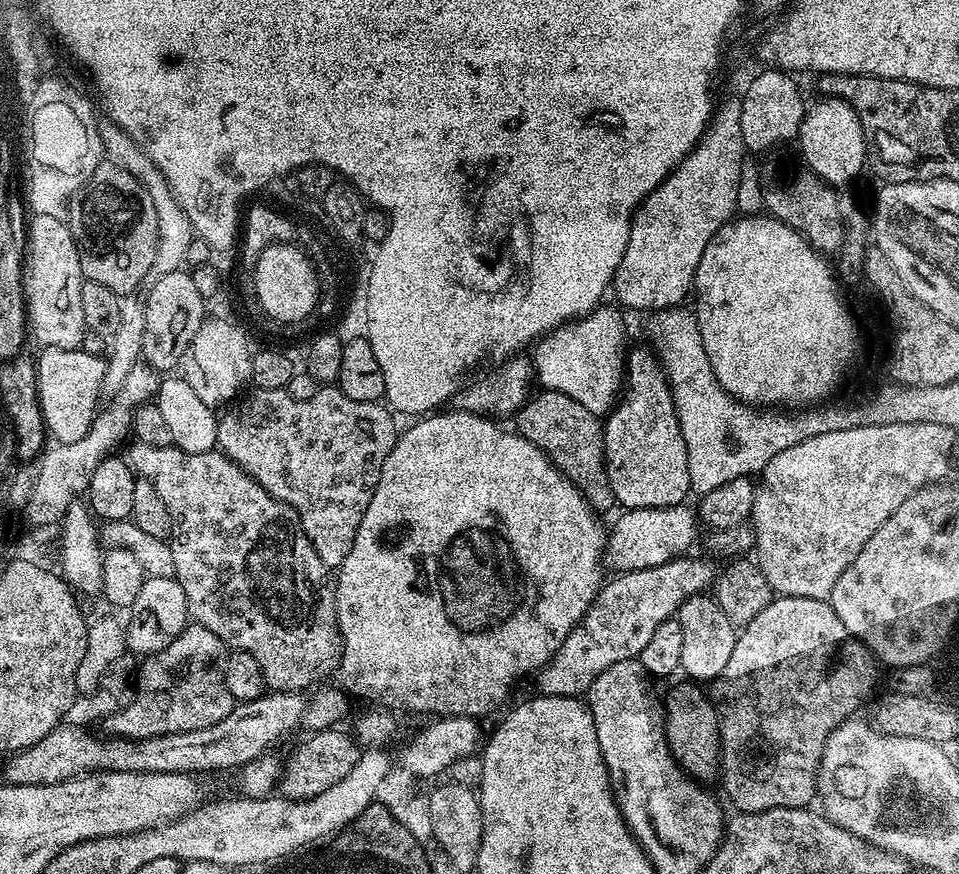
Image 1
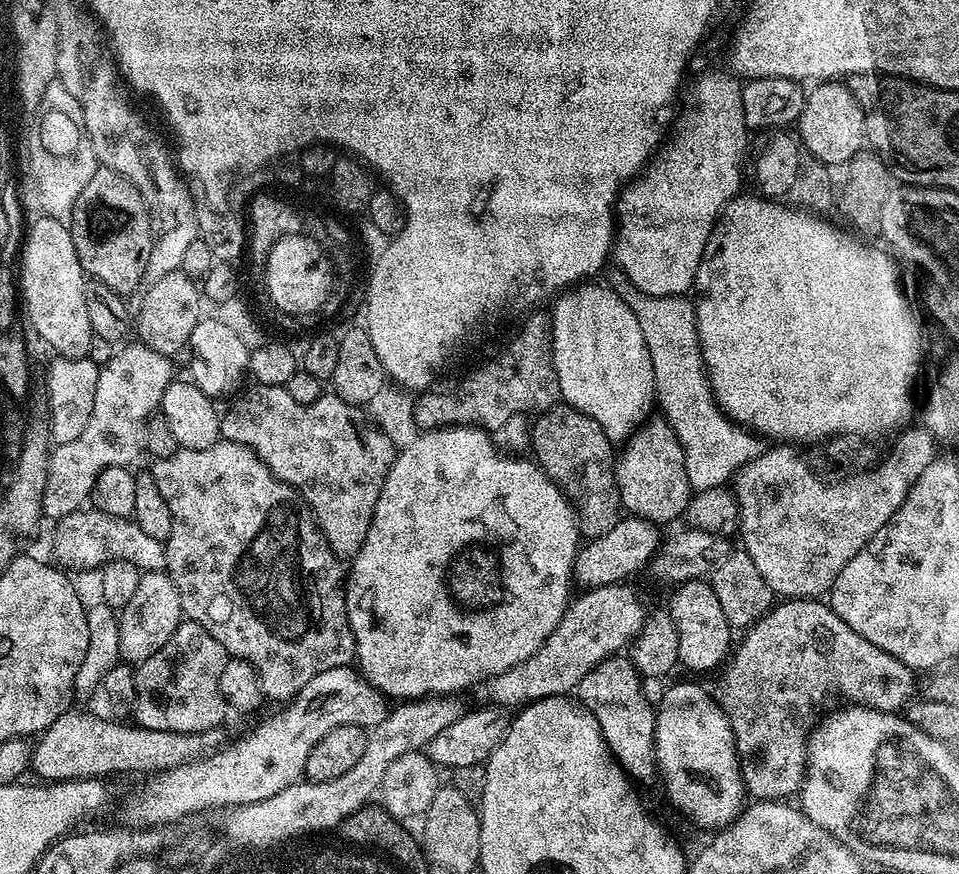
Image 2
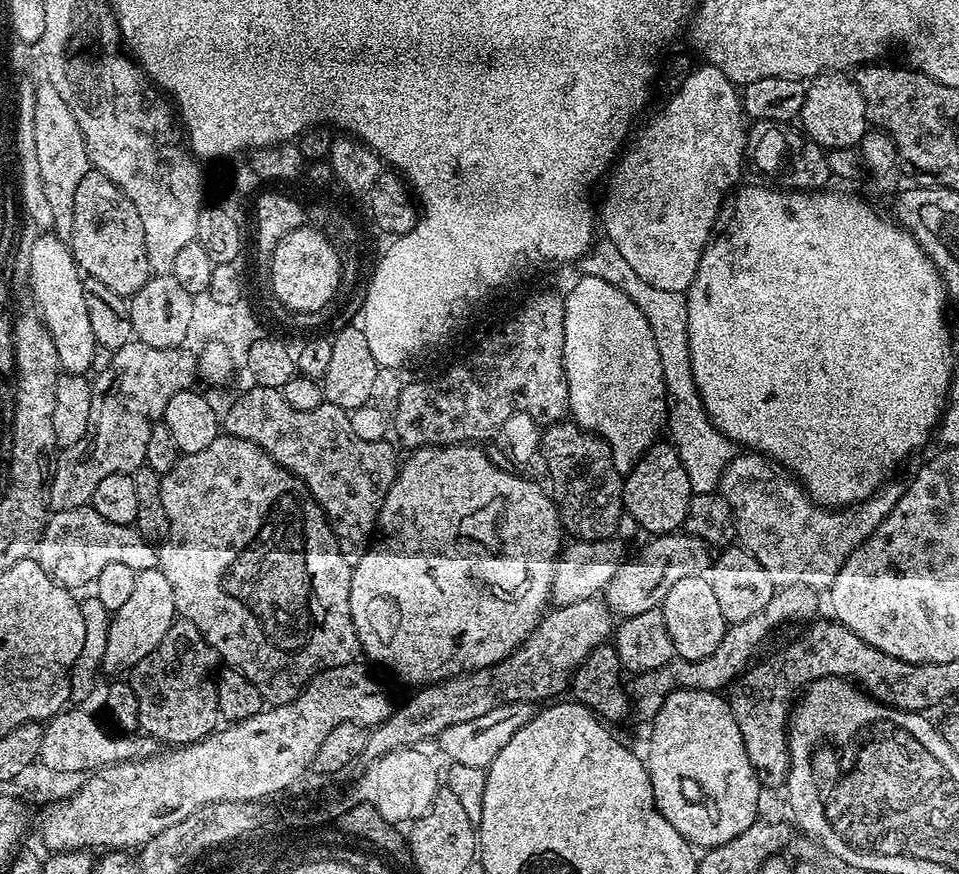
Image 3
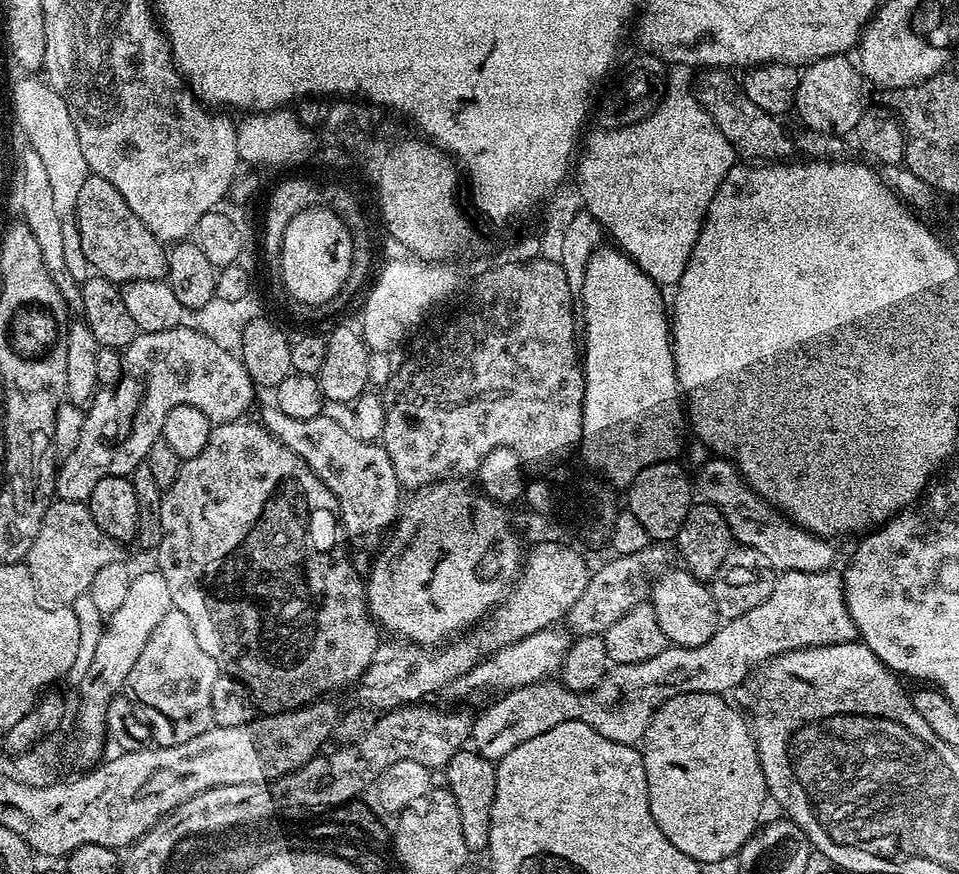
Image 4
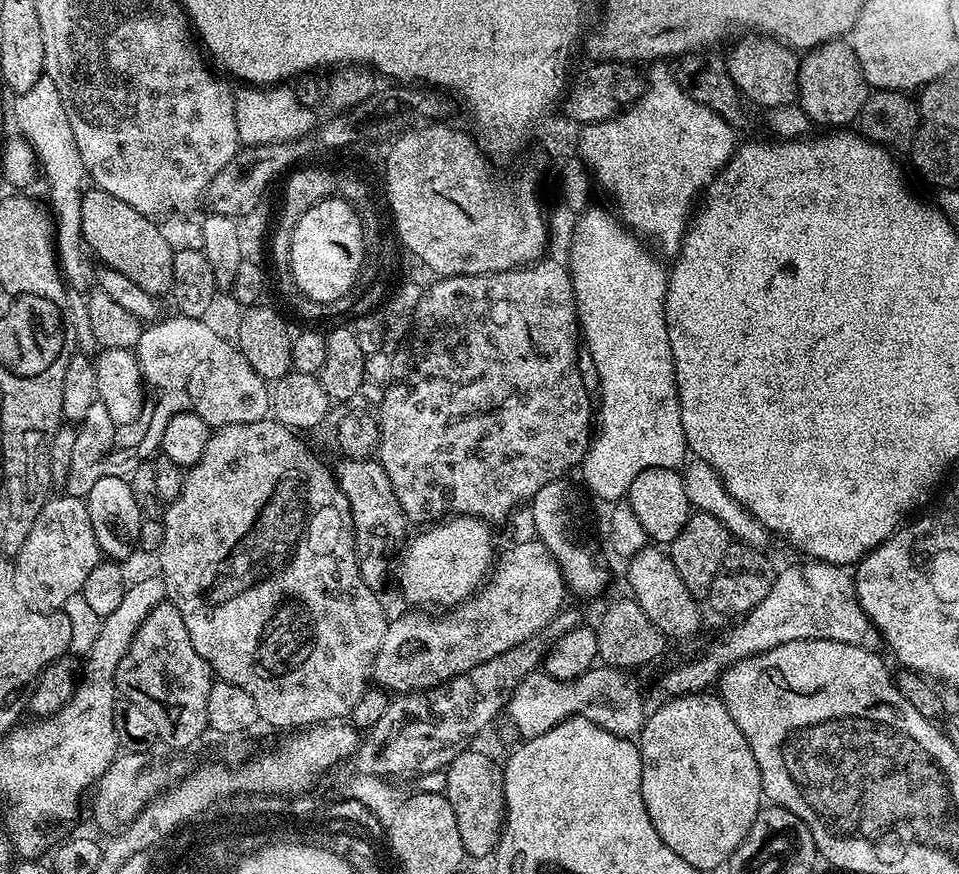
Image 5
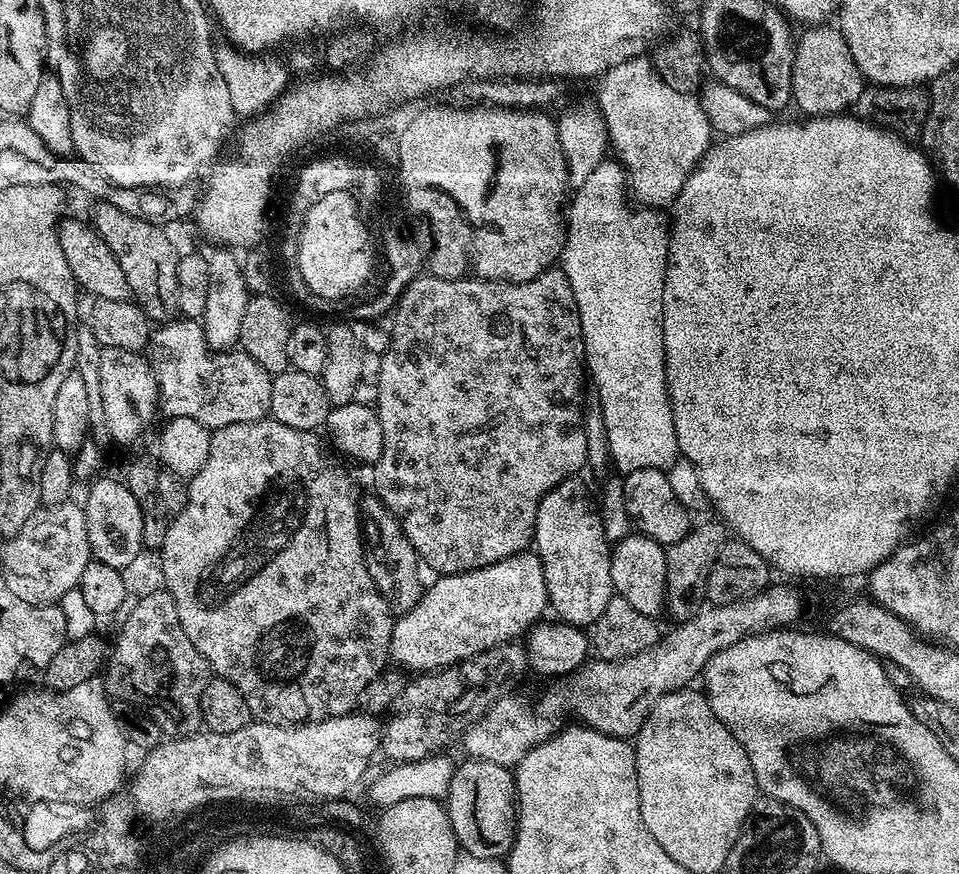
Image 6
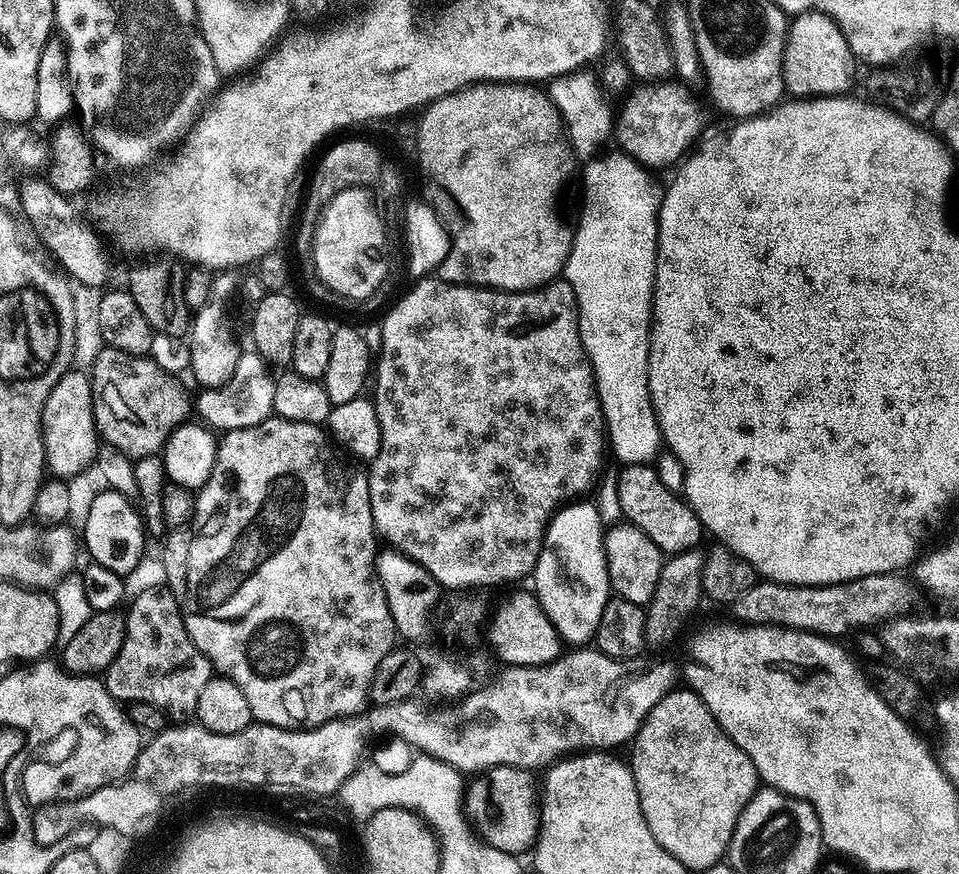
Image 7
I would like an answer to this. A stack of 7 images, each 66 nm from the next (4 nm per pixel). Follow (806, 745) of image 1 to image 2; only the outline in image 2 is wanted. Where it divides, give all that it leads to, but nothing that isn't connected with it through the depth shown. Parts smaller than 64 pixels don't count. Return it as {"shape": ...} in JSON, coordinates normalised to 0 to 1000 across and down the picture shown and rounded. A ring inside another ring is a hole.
{"shape":[[[822,684],[802,696],[775,724],[776,733],[766,738],[761,754],[754,761],[749,791],[751,811],[763,832],[776,904],[785,916],[818,918],[823,914],[821,911],[829,912],[833,907],[834,896],[838,892],[834,886],[836,846],[846,839],[849,832],[847,818],[859,796],[873,792],[884,800],[881,802],[885,807],[898,805],[900,810],[917,815],[937,816],[951,805],[953,794],[957,792],[953,765],[911,739],[911,735],[903,735],[899,725],[886,721],[886,716],[874,707],[868,695],[855,690],[859,689],[851,684]]]}

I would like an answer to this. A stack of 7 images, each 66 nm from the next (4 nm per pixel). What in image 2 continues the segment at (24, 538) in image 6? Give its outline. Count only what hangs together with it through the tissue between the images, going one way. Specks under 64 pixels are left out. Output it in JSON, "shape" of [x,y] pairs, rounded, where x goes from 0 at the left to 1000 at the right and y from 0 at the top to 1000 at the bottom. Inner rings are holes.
{"shape":[[[82,584],[69,592],[57,596],[58,610],[54,613],[54,632],[58,635],[57,644],[64,651],[76,652],[75,650],[97,650],[103,652],[113,644],[114,641],[130,641],[140,643],[147,656],[170,654],[175,649],[175,628],[172,619],[165,616],[156,616],[156,611],[151,611],[148,602],[142,600],[141,594],[131,590],[116,590],[109,586],[99,584]]]}

